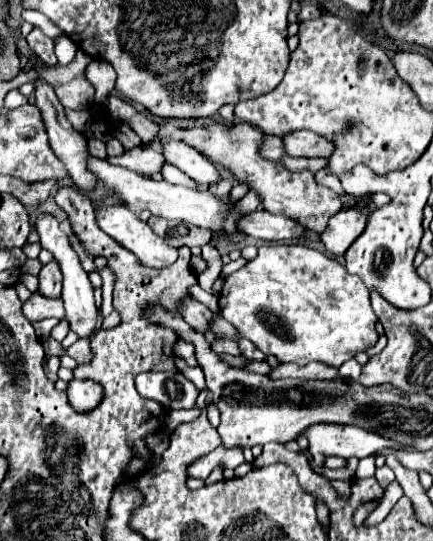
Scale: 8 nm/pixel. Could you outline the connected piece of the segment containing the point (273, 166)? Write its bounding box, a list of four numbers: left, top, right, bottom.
[160,123,342,233]

